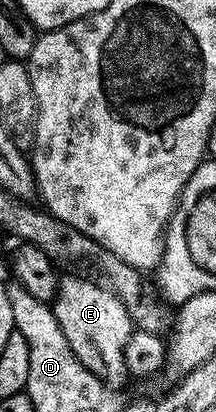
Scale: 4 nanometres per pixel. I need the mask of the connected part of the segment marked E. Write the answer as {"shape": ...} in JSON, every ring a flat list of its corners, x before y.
{"shape":[[70,276,59,278,58,297,52,306,54,320,60,325,72,353,86,368,111,389,122,389,128,374,125,367,125,346,132,332,130,314,124,309,120,297,107,289,101,282,89,283,89,278]]}

